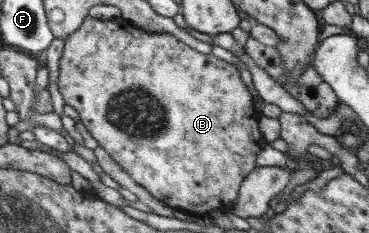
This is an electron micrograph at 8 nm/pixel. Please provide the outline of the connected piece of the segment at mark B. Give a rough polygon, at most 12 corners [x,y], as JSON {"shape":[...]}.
{"shape":[[86,16],[58,87],[138,185],[233,208],[268,143],[238,67]]}

